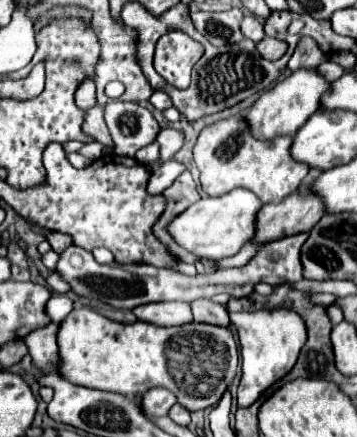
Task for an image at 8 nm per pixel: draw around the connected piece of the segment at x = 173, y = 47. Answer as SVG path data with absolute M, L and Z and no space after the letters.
M181 31L165 33L155 47L155 69L173 87L189 85L191 69L201 59L203 47Z

